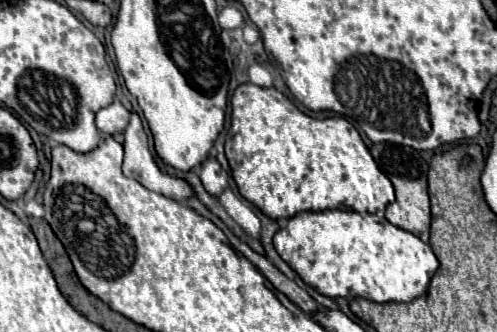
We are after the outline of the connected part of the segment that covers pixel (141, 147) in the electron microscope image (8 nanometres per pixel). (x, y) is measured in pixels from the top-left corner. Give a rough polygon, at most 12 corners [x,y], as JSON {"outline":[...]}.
{"outline":[[138,113],[124,133],[122,173],[184,201],[194,191],[154,163]]}

